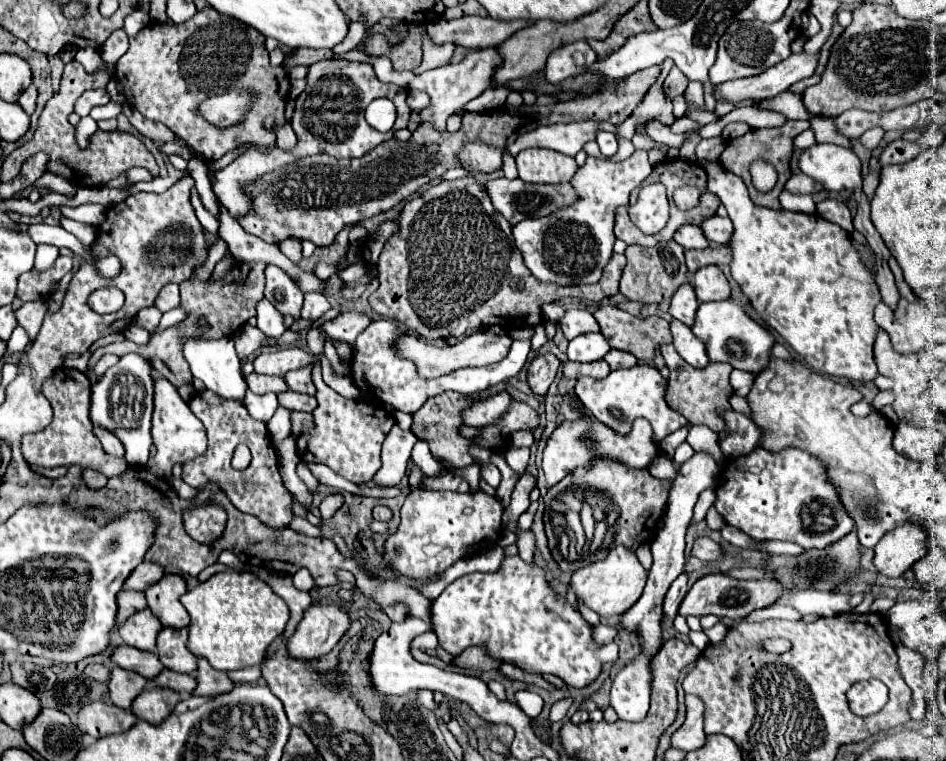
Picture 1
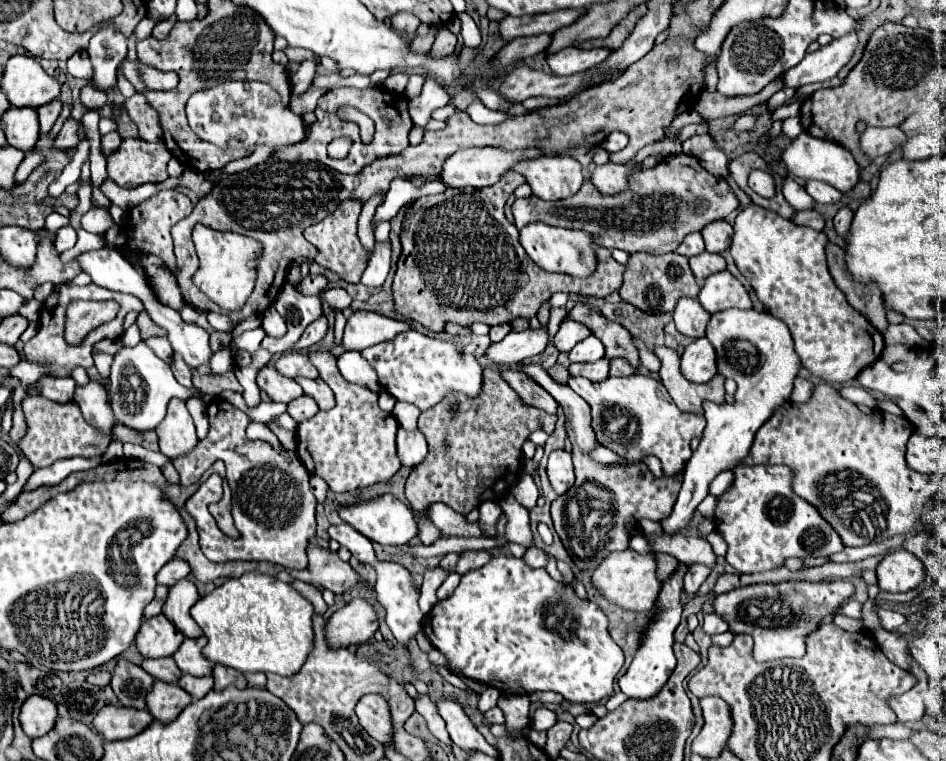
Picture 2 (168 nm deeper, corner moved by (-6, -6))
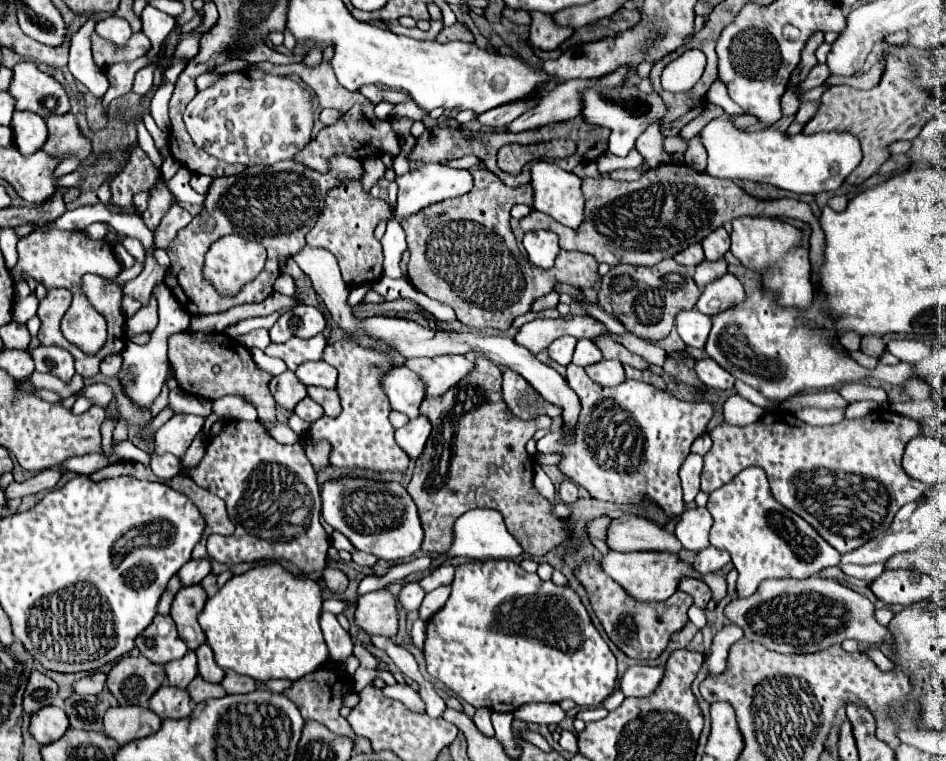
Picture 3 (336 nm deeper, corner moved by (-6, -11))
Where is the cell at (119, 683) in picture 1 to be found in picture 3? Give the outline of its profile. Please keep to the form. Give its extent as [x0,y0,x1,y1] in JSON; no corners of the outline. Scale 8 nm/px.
[107,656,163,706]

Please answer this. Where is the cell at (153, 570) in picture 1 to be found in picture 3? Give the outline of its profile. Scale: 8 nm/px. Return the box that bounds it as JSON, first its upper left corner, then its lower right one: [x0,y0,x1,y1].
[177,558,211,586]

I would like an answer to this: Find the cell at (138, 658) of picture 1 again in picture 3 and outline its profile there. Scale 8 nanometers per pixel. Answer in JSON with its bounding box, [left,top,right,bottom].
[165,650,197,688]

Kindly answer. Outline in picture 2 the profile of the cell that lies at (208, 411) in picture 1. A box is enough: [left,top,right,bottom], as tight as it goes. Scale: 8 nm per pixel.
[173,397,315,569]

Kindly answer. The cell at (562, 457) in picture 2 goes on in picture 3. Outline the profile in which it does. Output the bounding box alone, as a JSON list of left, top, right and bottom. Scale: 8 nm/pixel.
[559,480,577,504]

